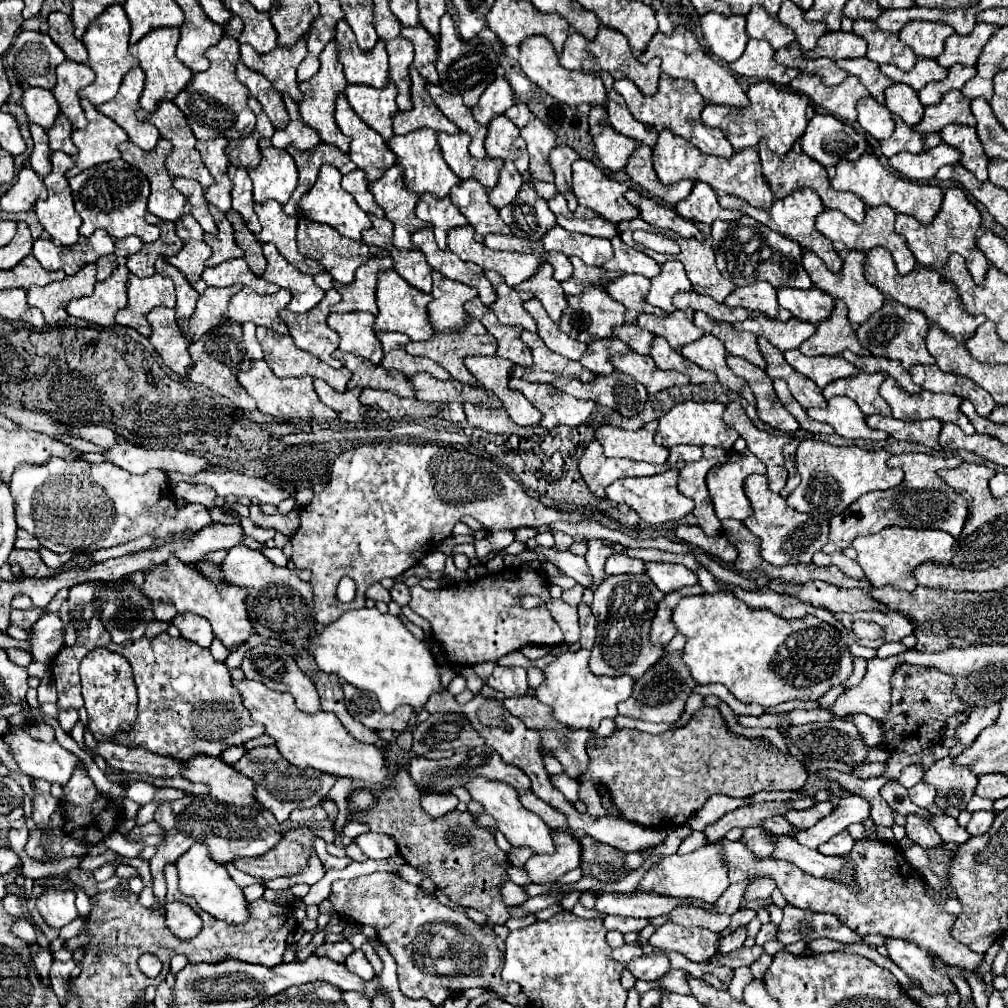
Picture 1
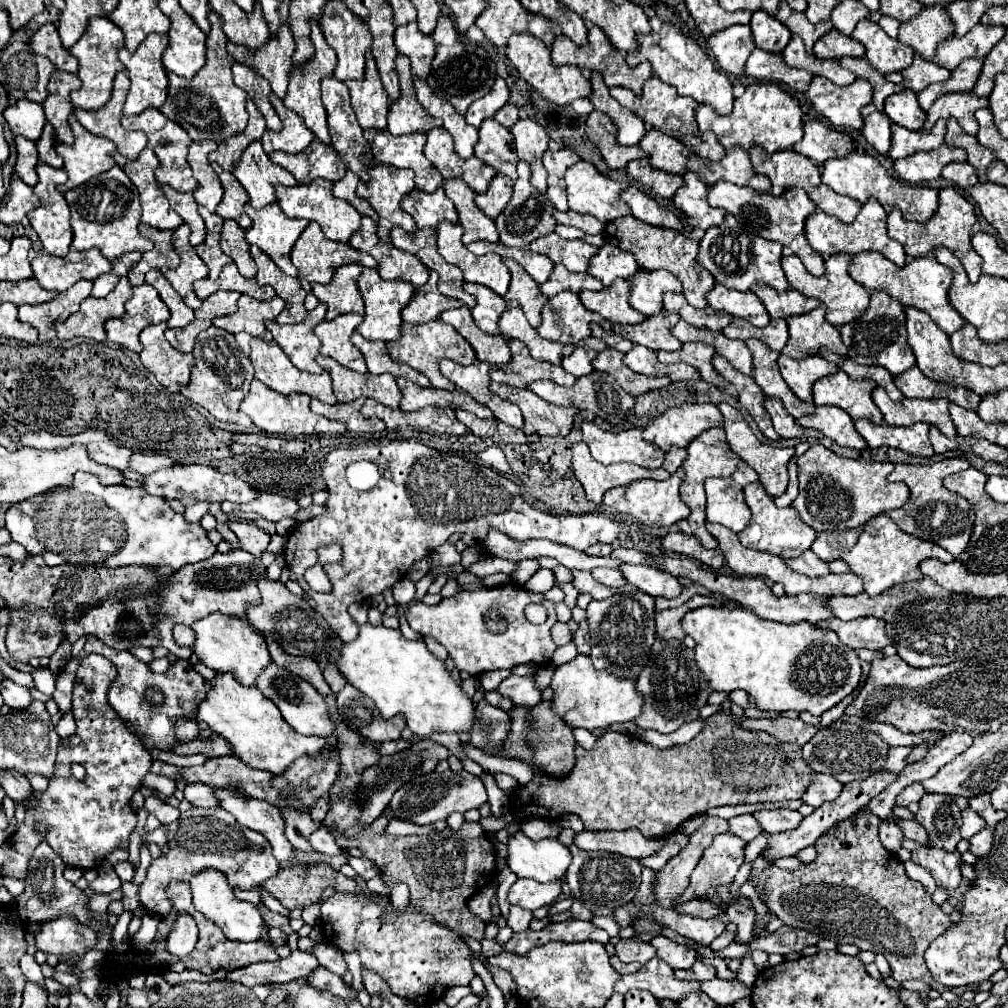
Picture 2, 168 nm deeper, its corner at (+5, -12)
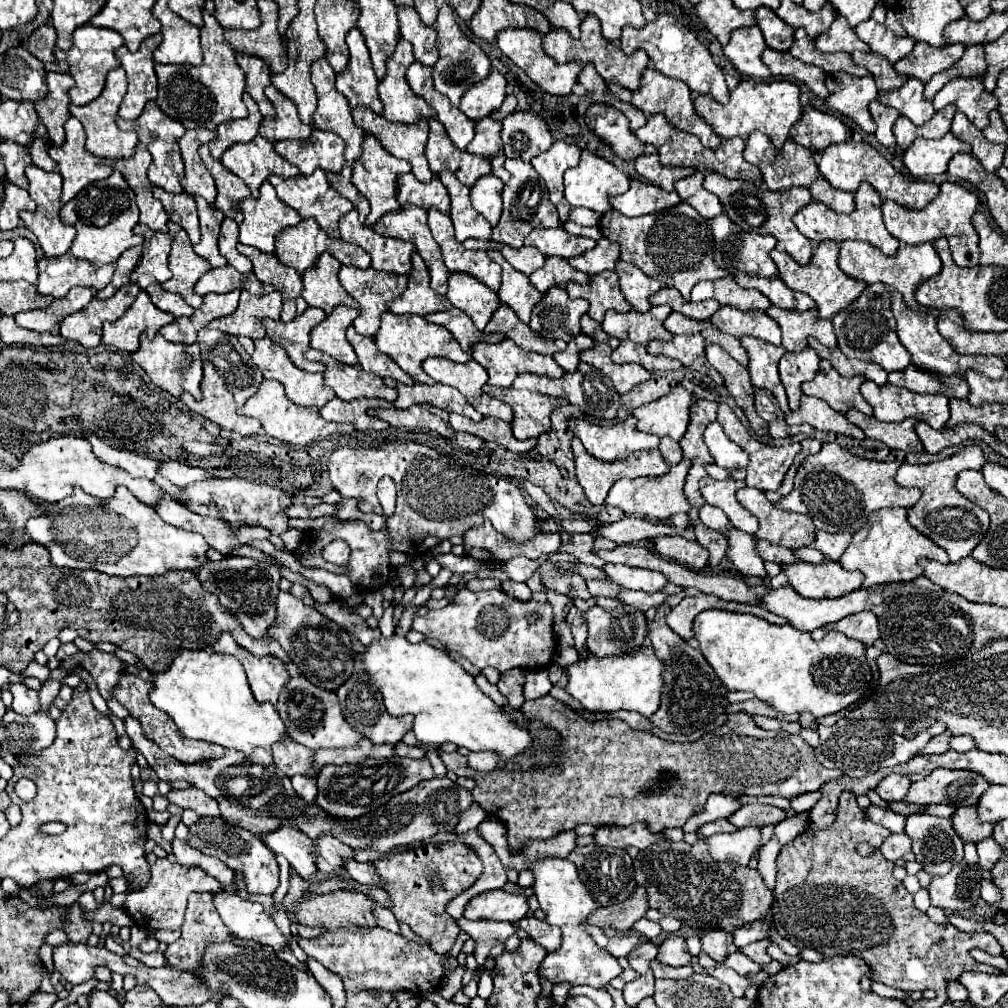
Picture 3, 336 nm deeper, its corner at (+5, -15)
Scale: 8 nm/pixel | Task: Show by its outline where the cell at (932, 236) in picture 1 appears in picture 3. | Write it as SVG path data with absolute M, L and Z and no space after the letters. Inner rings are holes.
M944 181L940 185L940 195L924 209L906 209L896 201L888 199L882 203L882 215L884 215L886 229L898 241L908 245L920 245L926 241L934 241L938 237L946 237L950 243L954 263L958 267L974 267L978 265L978 233L972 225L972 215L978 209L978 203L980 199L974 191L964 189L960 183Z

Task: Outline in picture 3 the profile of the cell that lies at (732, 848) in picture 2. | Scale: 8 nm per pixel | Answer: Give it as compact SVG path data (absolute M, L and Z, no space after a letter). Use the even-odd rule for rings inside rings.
M742 827L734 833L712 835L708 845L712 859L748 865L754 851L762 845L762 831L760 827Z

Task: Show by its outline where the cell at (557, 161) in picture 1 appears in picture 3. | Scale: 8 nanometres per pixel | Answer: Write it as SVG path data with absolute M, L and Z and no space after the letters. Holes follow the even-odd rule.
M556 141L550 147L550 151L538 155L538 159L532 159L534 169L546 181L550 201L554 205L560 203L560 199L564 199L564 183L562 183L564 171L574 167L578 161L580 161L580 147L570 145L566 141Z

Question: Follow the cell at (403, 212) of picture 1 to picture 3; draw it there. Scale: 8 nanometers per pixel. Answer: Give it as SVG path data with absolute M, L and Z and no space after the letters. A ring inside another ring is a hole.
M366 135L364 141L362 141L362 155L356 159L352 169L354 169L352 183L356 185L356 189L370 203L370 215L366 217L366 225L368 227L372 227L382 215L400 209L400 203L396 201L396 175L398 173L408 173L410 171L410 163L390 155L374 135Z

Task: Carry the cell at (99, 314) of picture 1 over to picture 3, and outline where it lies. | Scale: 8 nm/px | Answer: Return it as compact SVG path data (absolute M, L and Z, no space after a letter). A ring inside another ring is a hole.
M128 283L120 287L110 299L92 299L92 303L78 313L72 313L60 323L60 335L70 341L78 341L84 347L98 347L100 345L100 331L102 323L116 321L124 315L124 311L134 303L140 287Z

